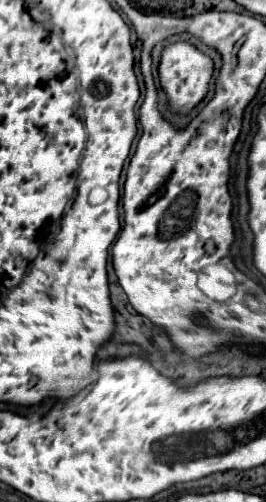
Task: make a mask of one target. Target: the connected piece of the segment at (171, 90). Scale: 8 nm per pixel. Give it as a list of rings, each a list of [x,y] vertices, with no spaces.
[[[178,41],[178,43],[166,45],[162,59],[160,59],[160,85],[168,95],[170,107],[178,113],[188,113],[194,105],[198,105],[208,91],[208,85],[212,79],[212,69],[214,69],[212,59],[206,57],[204,53],[200,53],[190,43]]]

